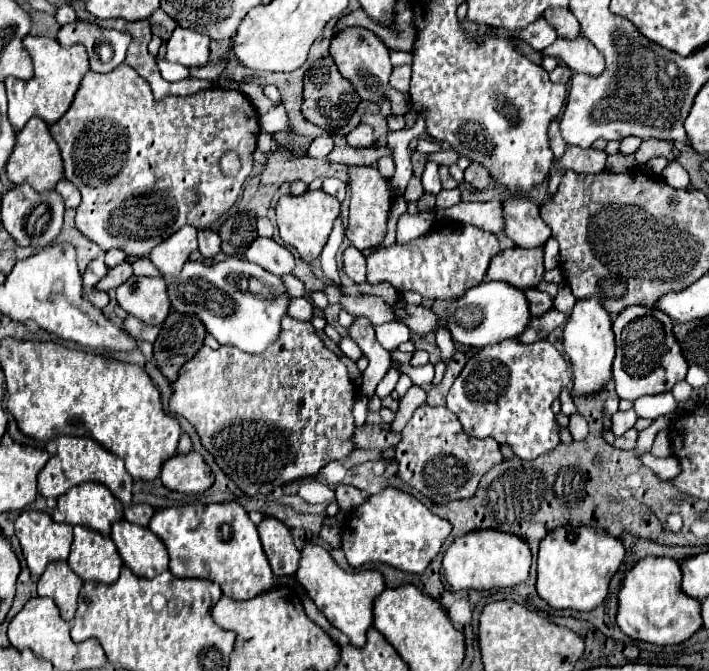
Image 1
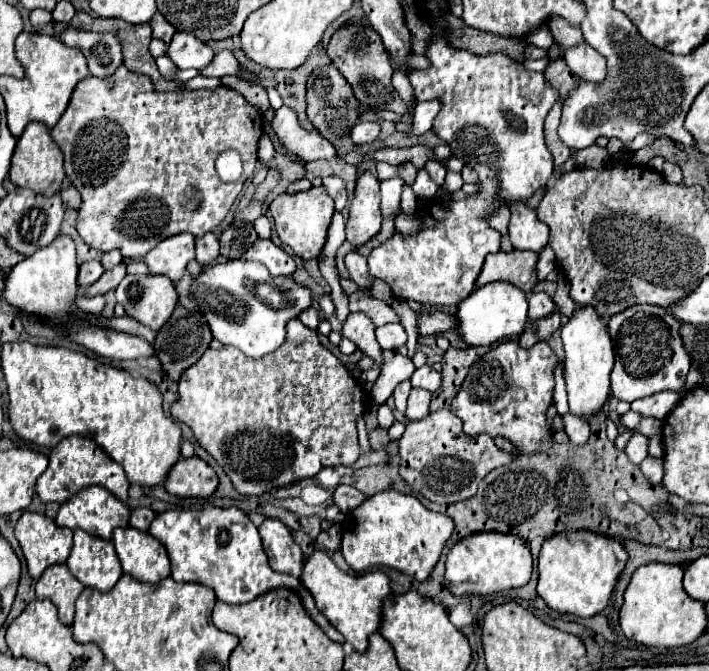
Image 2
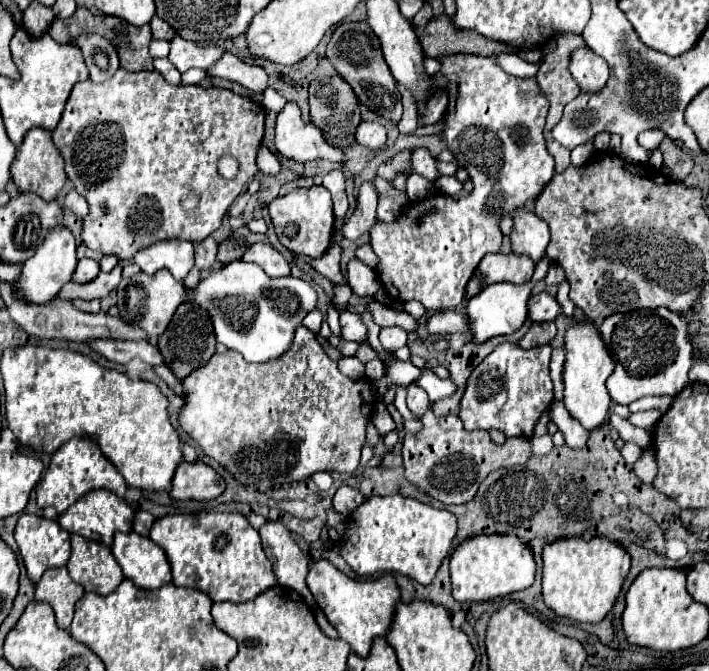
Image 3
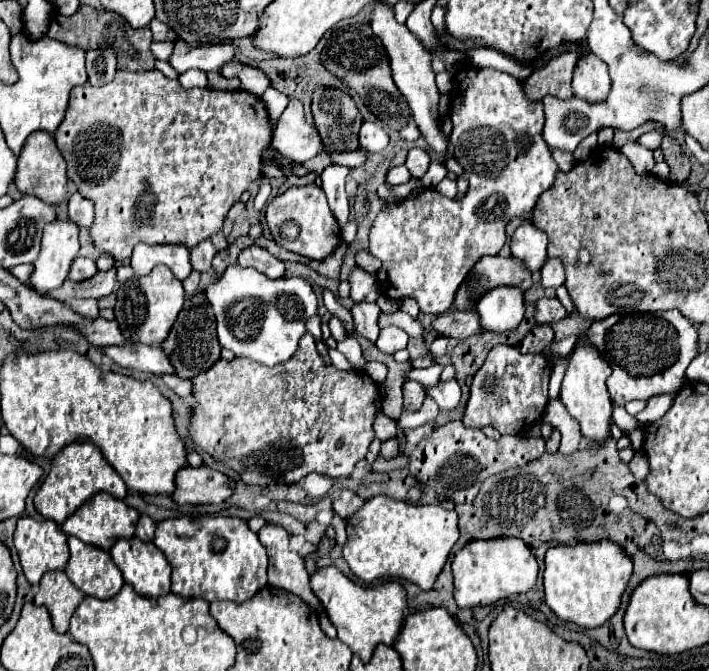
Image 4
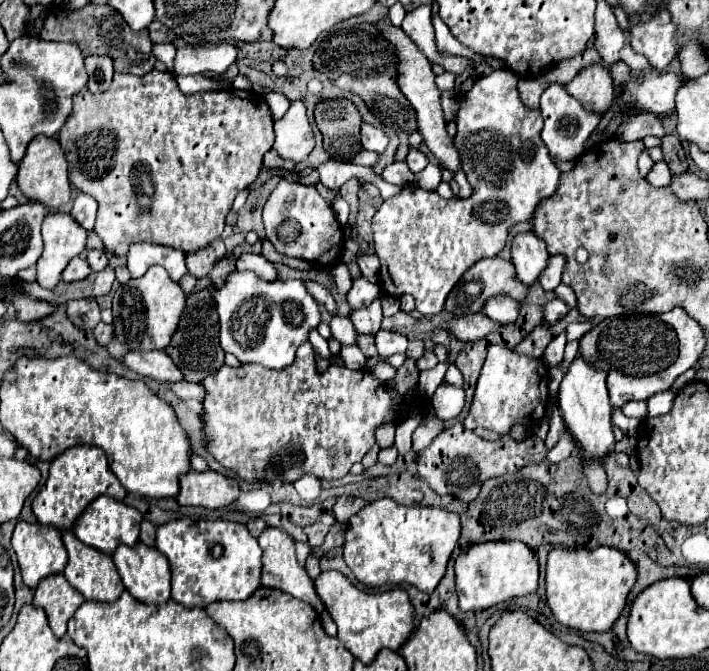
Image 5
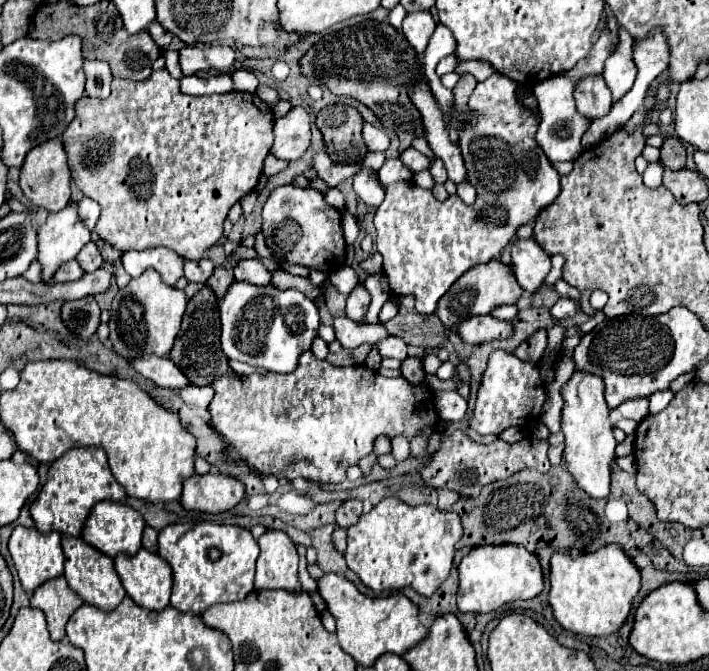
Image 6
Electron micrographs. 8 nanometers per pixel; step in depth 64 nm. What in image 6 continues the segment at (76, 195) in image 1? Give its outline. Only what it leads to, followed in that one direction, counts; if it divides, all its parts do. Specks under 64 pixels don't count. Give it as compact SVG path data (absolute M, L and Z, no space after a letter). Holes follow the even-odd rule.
M82 198L80 200L80 218L90 230L94 230L96 222L98 222L98 216L100 216L100 206L90 198Z

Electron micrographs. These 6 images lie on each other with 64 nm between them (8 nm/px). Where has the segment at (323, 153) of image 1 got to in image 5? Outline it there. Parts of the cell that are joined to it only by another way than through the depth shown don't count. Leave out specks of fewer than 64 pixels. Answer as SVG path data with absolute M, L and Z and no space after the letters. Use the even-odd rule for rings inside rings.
M292 102L290 110L274 122L276 142L274 150L280 158L302 162L314 148L314 134L302 102ZM362 150L356 154L356 158L352 158L354 164L360 164L360 166L376 166L378 164L378 154L376 152L368 152L368 150Z

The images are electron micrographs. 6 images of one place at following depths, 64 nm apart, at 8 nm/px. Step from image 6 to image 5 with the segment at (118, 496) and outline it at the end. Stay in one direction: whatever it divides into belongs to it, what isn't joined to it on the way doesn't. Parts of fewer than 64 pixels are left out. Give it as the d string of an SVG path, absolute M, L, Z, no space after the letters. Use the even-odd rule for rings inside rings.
M86 444L72 446L50 464L48 480L44 488L38 492L38 496L34 498L32 512L42 526L54 526L58 530L72 530L82 510L90 504L90 500L98 496L110 496L116 500L124 500L126 490L118 482L118 478L112 474L112 470L108 468L104 450L100 450L98 446L86 446Z

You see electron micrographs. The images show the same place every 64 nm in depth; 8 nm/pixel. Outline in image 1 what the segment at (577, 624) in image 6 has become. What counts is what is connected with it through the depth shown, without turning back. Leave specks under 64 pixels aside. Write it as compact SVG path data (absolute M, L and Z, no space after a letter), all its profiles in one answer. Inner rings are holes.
M562 526L540 542L536 588L542 600L558 610L592 612L608 596L612 576L624 562L624 546L610 534L598 534L588 526Z

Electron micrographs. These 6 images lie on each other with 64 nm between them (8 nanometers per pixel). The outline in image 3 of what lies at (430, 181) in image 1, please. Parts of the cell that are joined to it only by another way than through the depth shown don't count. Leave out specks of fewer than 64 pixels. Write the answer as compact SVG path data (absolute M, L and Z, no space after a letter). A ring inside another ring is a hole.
M412 174L408 176L406 180L406 196L414 202L414 200L422 200L426 196L434 194L434 184L428 182L426 178L418 176L418 174Z

